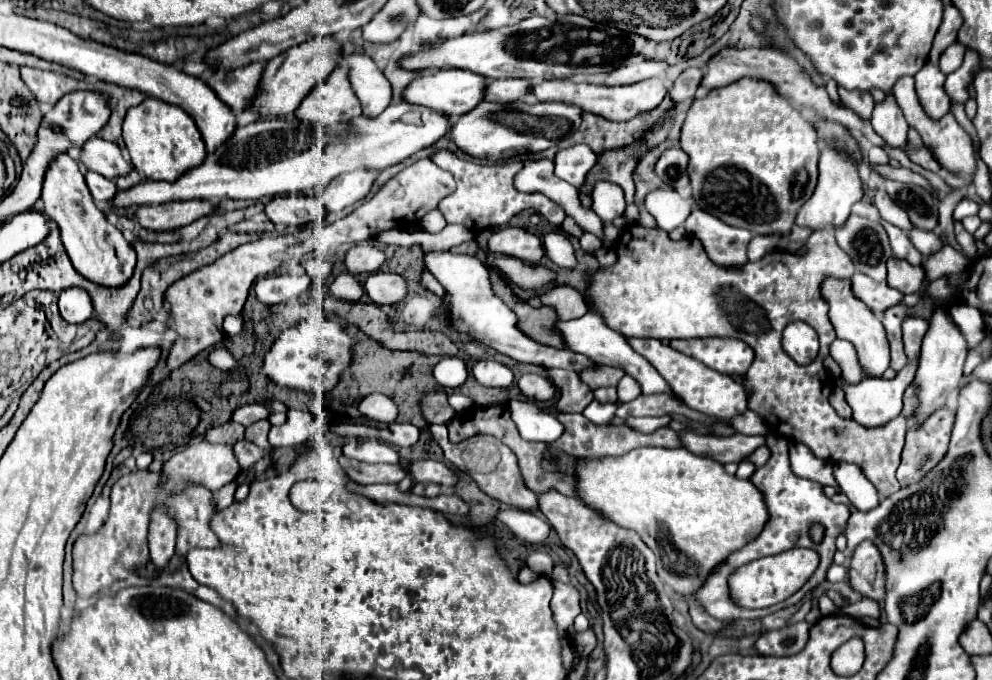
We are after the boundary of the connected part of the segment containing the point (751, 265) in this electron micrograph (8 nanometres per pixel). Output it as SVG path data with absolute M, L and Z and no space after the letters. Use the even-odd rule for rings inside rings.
M631 224L631 226L627 226L627 228L623 230L621 238L619 238L617 244L615 244L615 254L617 254L617 262L615 262L613 266L609 266L609 268L599 268L599 270L591 276L591 282L589 282L589 288L587 288L587 292L589 292L589 310L597 310L597 314L603 316L605 324L607 324L611 330L617 330L617 332L623 334L625 338L657 338L657 340L663 340L663 338L665 338L665 340L673 340L673 338L705 338L705 336L741 338L743 342L747 342L747 344L755 350L755 362L751 364L751 370L747 372L745 384L743 384L745 390L747 390L747 394L749 394L749 408L751 408L751 410L755 410L757 414L761 414L761 416L767 420L767 424L769 424L771 428L775 428L775 432L783 434L785 438L793 438L793 440L803 442L805 446L809 446L817 458L829 460L829 462L853 462L853 464L861 466L865 478L869 478L869 482L877 488L877 492L879 492L881 498L887 498L887 496L891 496L893 492L897 492L897 490L901 488L899 482L895 480L895 470L897 470L897 466L899 466L901 450L903 450L903 444L905 444L905 432L907 432L907 420L905 420L905 416L897 416L885 425L877 426L877 428L865 428L865 426L861 426L859 422L853 422L853 418L841 418L829 403L829 396L833 387L831 382L825 382L823 358L829 354L829 344L835 340L835 334L833 334L833 326L831 326L831 322L829 322L829 318L827 318L829 304L825 302L825 298L823 298L823 294L821 294L821 284L825 282L825 278L841 278L841 280L845 280L845 278L851 278L853 272L855 272L849 254L845 254L845 252L837 246L837 240L835 240L835 236L833 236L831 230L819 230L819 232L811 234L811 236L809 236L809 246L807 246L807 252L805 252L805 254L771 252L771 254L763 256L759 262L747 262L739 272L727 272L725 268L715 266L715 264L707 258L705 250L703 250L703 244L701 244L697 238L693 238L693 236L687 236L687 238L683 238L683 240L671 240L669 234L667 234L665 230L661 230L661 228L645 228L645 226L639 226L639 224ZM729 288L731 288L731 314L729 314L729 300L727 300L727 290L729 290ZM793 320L801 320L801 322L809 324L809 326L819 334L819 344L821 344L821 348L819 348L817 358L815 358L809 366L799 366L799 364L795 364L795 362L789 358L789 354L781 348L781 334L783 334L785 326L787 326L789 322L793 322Z

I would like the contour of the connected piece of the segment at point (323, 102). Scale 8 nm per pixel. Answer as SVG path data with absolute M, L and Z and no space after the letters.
M335 68L309 92L309 96L305 96L301 106L295 110L297 120L313 122L325 128L337 122L347 122L359 114L361 108L349 84L345 68Z

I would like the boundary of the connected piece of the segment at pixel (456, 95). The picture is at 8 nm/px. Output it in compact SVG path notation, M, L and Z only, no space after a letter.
M439 70L435 74L425 74L411 80L403 90L403 102L425 106L425 108L431 108L445 116L455 118L473 110L481 102L483 90L485 90L485 78L479 74L463 72L463 70Z

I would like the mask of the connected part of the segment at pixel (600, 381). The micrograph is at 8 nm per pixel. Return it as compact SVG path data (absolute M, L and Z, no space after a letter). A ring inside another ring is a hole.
M593 366L595 370L581 370L579 378L581 382L585 382L591 390L597 390L601 386L617 386L619 380L625 376L625 370L617 370L617 368L609 368L609 366Z

